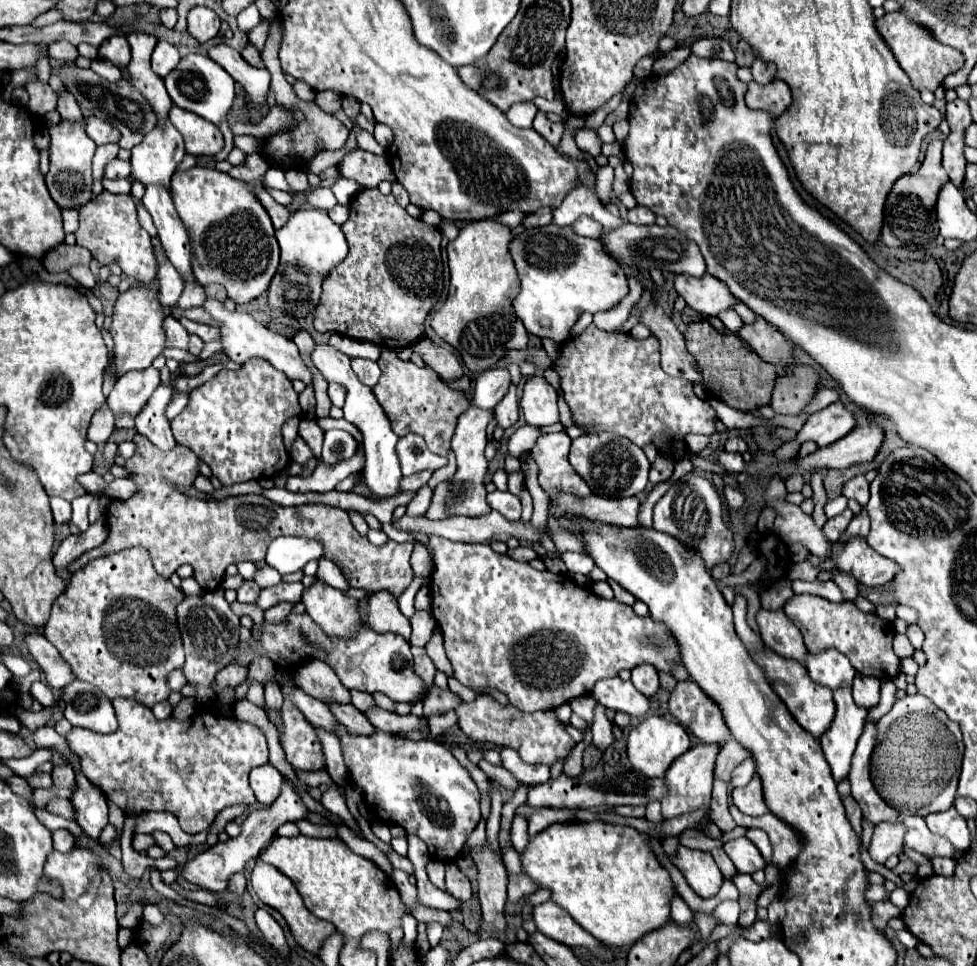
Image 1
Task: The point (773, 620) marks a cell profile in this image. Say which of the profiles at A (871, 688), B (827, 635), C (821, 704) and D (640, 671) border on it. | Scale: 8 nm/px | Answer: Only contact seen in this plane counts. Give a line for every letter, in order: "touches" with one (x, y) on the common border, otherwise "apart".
A: apart
B: touches (797, 627)
C: touches (783, 656)
D: apart

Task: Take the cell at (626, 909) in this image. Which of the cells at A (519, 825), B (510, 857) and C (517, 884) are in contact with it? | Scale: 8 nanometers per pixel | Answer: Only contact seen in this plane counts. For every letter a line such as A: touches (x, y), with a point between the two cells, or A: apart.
A: touches (526, 845)
B: touches (521, 862)
C: touches (532, 878)

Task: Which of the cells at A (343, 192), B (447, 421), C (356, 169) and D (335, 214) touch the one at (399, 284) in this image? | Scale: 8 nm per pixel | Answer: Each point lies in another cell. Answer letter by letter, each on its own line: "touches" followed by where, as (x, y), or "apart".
A: touches (355, 196)
B: touches (388, 347)
C: touches (369, 188)
D: touches (347, 218)

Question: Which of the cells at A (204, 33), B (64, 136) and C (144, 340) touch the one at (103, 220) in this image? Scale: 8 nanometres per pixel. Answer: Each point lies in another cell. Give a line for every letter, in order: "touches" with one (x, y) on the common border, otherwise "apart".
A: apart
B: touches (86, 203)
C: touches (150, 281)

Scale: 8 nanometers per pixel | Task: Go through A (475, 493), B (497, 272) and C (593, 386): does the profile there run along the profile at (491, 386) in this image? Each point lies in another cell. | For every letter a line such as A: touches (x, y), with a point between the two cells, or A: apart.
A: touches (481, 408)
B: touches (486, 369)
C: apart

